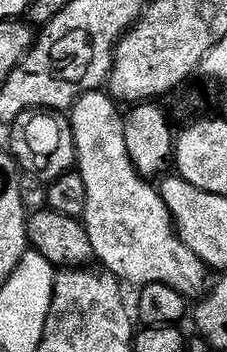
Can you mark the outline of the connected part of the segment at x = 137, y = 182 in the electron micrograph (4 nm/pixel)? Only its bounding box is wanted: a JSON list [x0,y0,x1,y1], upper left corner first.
[66,89,204,296]

